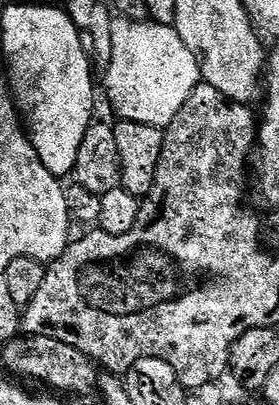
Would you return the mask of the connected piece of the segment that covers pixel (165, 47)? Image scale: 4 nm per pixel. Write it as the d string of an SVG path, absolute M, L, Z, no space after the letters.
M115 18L112 23L112 61L110 68L105 71L106 95L114 106L119 120L127 119L153 127L165 127L184 109L184 101L192 97L192 93L203 82L202 64L199 56L180 37L180 33L173 27L164 23L145 21L141 23L138 19Z

